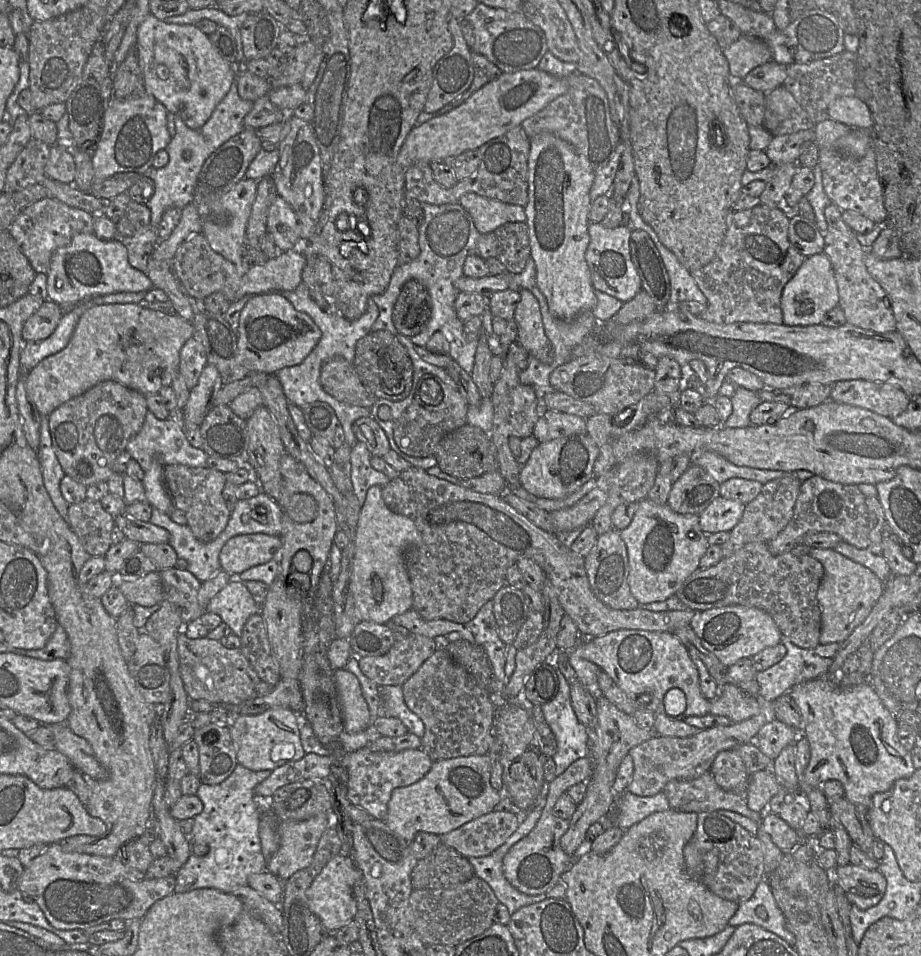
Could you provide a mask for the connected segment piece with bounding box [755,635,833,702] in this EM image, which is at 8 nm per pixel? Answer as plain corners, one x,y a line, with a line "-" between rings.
782,635
787,653
770,668
757,672
755,680
760,685
759,699
773,702
788,693
794,686
819,677
826,677
833,659
818,656
812,649
802,649

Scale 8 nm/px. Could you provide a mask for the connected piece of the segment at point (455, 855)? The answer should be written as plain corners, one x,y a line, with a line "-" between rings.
439,844
427,857
418,861
411,874
413,890
443,889
464,883
475,875
468,858
445,844

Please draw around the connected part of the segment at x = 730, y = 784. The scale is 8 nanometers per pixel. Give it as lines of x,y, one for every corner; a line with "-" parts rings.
737,749
720,752
709,771
716,783
725,791
746,794
750,774

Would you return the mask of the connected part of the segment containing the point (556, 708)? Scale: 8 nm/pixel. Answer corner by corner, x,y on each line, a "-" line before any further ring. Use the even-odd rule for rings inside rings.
557,669
557,673
560,680
559,692
552,700
541,705
541,709
557,741
557,752
553,756
553,760
556,765
556,774
559,775
577,759
591,755
591,731
578,720
573,710
570,698
570,684
559,669

